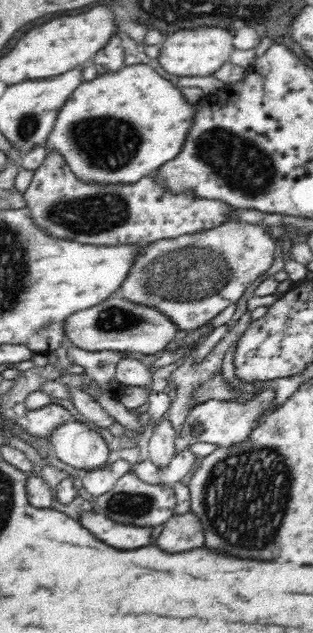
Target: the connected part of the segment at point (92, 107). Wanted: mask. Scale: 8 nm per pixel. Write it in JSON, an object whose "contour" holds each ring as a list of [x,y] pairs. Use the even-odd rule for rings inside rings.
{"contour":[[[132,64],[119,68],[117,72],[97,75],[92,80],[82,80],[67,96],[57,110],[57,119],[43,147],[47,154],[57,152],[69,165],[77,179],[89,185],[133,184],[151,175],[162,164],[173,160],[181,152],[185,134],[191,127],[193,105],[181,95],[179,88],[161,77],[151,65]]]}

